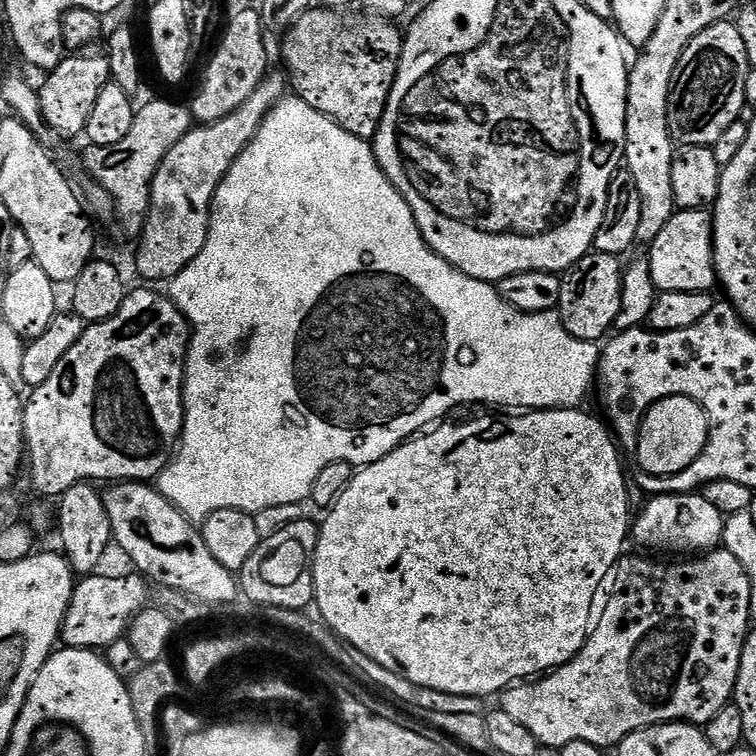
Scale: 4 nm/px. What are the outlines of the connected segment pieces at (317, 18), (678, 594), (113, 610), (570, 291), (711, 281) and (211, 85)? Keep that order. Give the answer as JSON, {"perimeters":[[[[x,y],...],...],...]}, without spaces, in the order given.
{"perimeters":[[[[313,6],[303,12],[293,28],[288,29],[284,40],[284,64],[288,67],[290,88],[314,110],[336,121],[342,130],[358,138],[371,141],[380,128],[380,120],[388,105],[388,95],[396,80],[396,71],[402,58],[404,36],[391,19],[375,14],[364,14],[355,20],[340,10]]],[[[720,546],[715,550],[701,555],[699,558],[688,558],[685,564],[655,564],[644,556],[631,556],[625,554],[620,557],[615,569],[614,579],[611,581],[612,593],[604,604],[604,613],[599,613],[594,627],[589,631],[588,641],[582,646],[582,650],[568,664],[555,669],[531,682],[520,682],[515,686],[509,686],[499,693],[499,711],[510,714],[510,718],[516,719],[530,734],[534,734],[537,745],[553,750],[565,748],[570,742],[590,742],[601,750],[607,750],[611,746],[619,744],[630,735],[631,732],[639,732],[642,728],[653,728],[655,724],[670,724],[683,722],[703,726],[722,710],[733,699],[736,690],[736,679],[740,669],[740,659],[744,642],[750,631],[750,621],[753,619],[750,614],[750,578],[746,570],[742,570],[742,562],[734,558],[727,548]]],[[[89,574],[75,581],[70,606],[60,627],[59,643],[65,648],[106,650],[114,642],[125,639],[132,619],[149,603],[150,584],[145,577],[100,575]]],[[[595,250],[583,256],[573,268],[563,273],[558,311],[564,329],[579,340],[603,341],[613,331],[618,310],[622,306],[623,277],[624,268],[620,256]]],[[[677,210],[662,226],[662,234],[654,238],[646,252],[650,262],[650,274],[654,276],[654,286],[660,292],[707,292],[717,287],[716,263],[712,261],[712,218],[704,210]]],[[[255,7],[244,8],[229,18],[224,28],[224,37],[204,72],[204,81],[196,97],[190,100],[192,118],[197,125],[213,124],[215,120],[234,114],[234,110],[238,110],[238,106],[242,106],[242,102],[246,102],[246,98],[258,90],[269,71],[268,48],[264,45],[264,36],[264,20]]]]}

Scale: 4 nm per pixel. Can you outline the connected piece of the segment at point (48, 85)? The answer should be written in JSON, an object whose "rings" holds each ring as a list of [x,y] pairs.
{"rings":[[[68,54],[64,61],[43,77],[44,85],[39,85],[42,102],[42,118],[45,129],[64,140],[72,140],[84,136],[86,122],[90,122],[90,114],[94,110],[94,101],[102,94],[102,86],[112,79],[107,55],[88,56],[92,54]]]}

